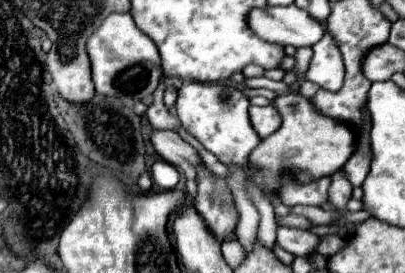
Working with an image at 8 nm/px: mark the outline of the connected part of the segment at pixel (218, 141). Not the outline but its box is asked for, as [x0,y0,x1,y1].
[175,82,259,168]

